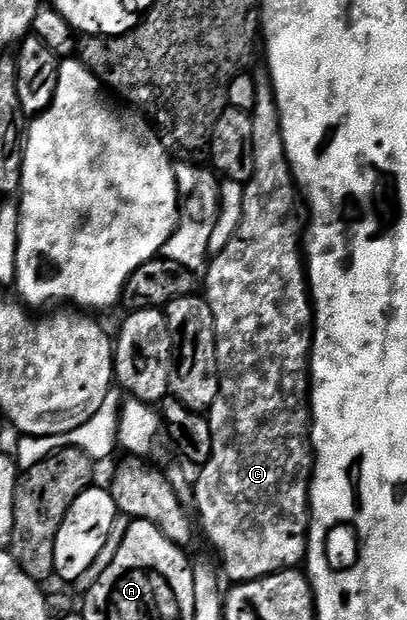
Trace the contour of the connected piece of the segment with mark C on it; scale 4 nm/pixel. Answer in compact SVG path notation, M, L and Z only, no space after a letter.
M267 78L256 79L256 104L250 114L254 125L254 177L243 184L241 223L230 243L211 256L202 279L203 298L208 300L214 313L220 388L218 397L214 397L214 405L206 412L210 433L214 433L214 453L210 453L210 461L199 468L200 476L194 479L194 511L197 511L202 535L220 554L219 566L222 571L224 566L223 574L228 574L233 584L249 583L276 571L296 569L305 562L310 518L308 486L312 483L314 462L310 406L314 324L302 250L302 207L282 141L276 94Z

